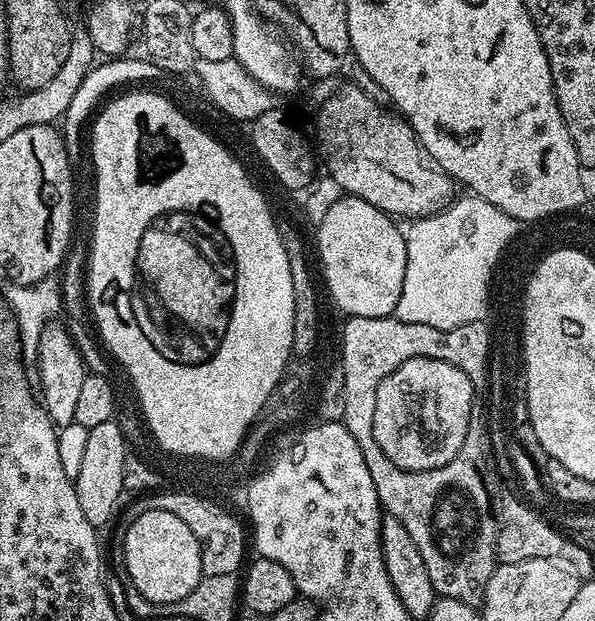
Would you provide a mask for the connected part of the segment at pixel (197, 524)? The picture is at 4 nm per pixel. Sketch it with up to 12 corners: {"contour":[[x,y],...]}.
{"contour":[[159,491],[133,498],[126,521],[146,505],[172,511],[202,544],[203,577],[238,573],[248,533],[198,498]]}

